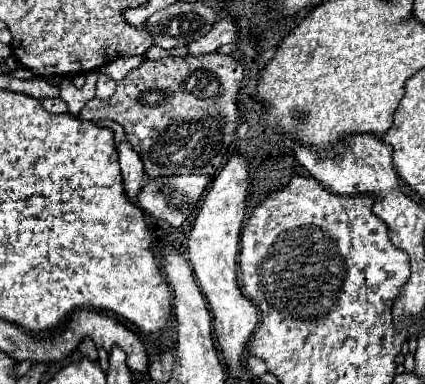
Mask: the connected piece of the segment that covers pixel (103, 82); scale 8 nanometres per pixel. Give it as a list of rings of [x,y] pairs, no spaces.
[[[99,74],[97,84],[95,84],[95,98],[105,100],[105,98],[109,98],[113,92],[115,92],[115,80],[111,80],[111,78],[105,76],[105,74]]]

